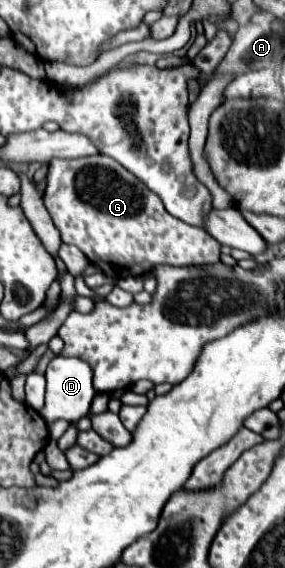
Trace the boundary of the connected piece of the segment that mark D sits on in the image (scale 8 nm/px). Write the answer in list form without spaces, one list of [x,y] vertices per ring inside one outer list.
[[[54,356],[46,368],[46,406],[40,410],[40,416],[50,424],[58,418],[66,422],[78,422],[90,412],[90,402],[94,398],[92,388],[92,370],[82,358],[64,358]]]

